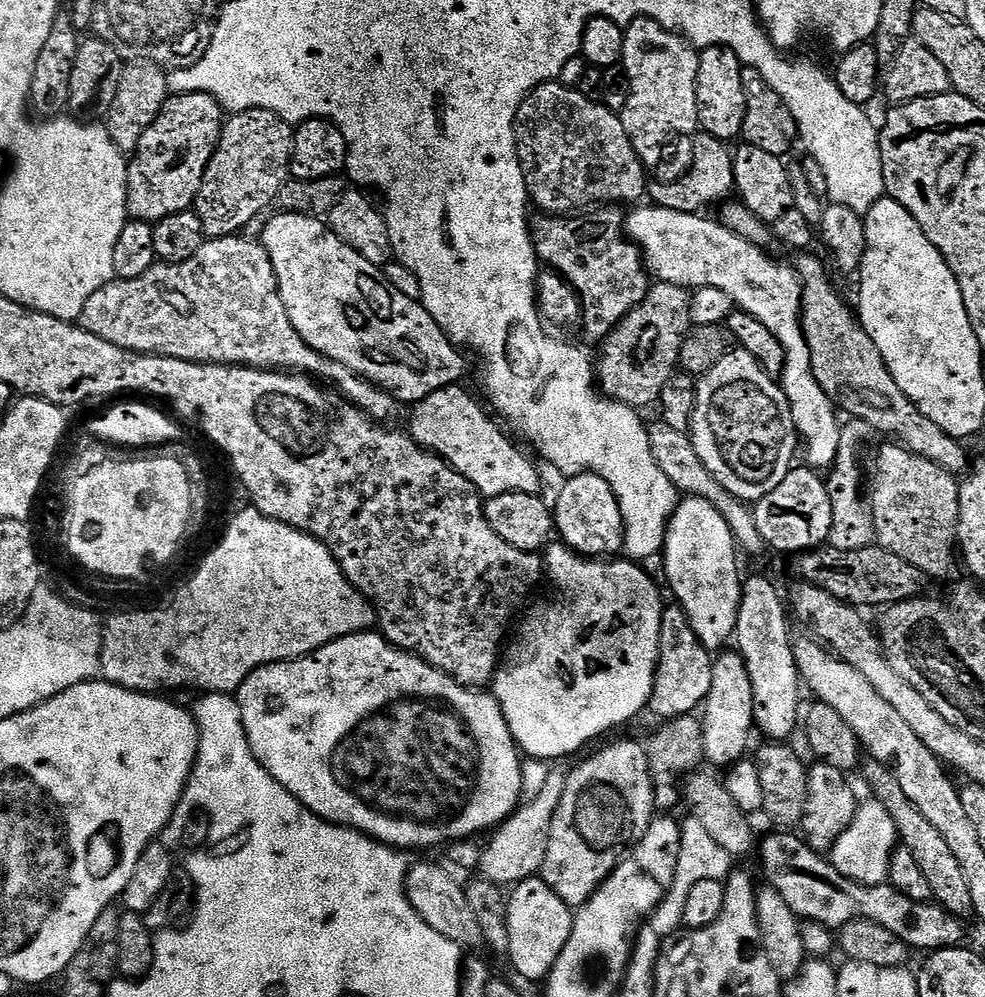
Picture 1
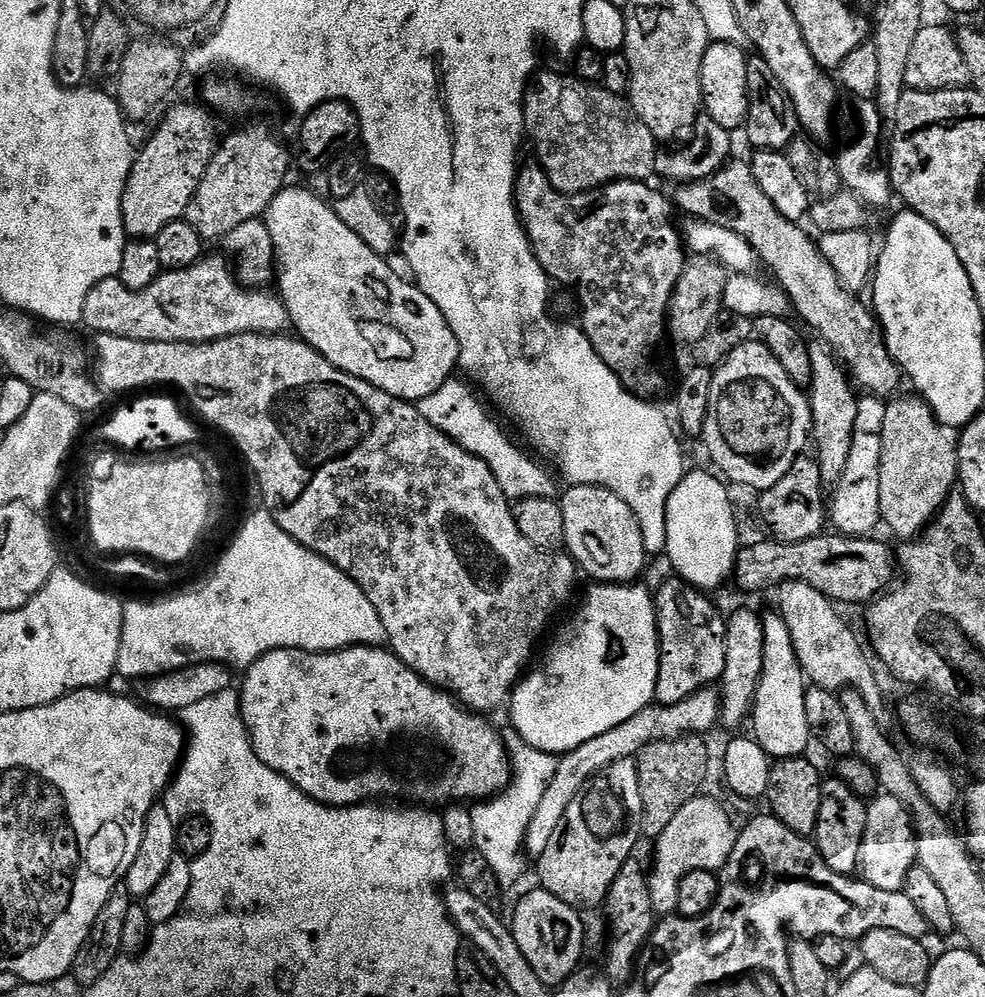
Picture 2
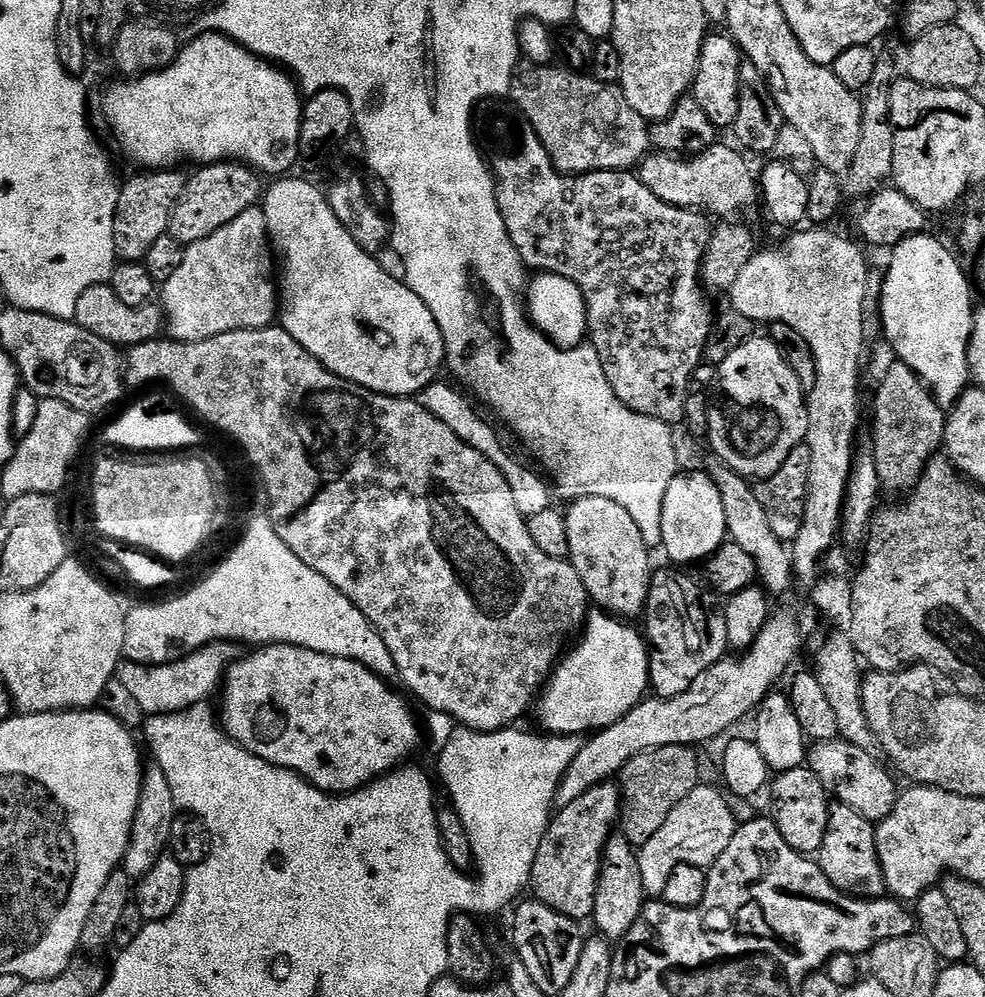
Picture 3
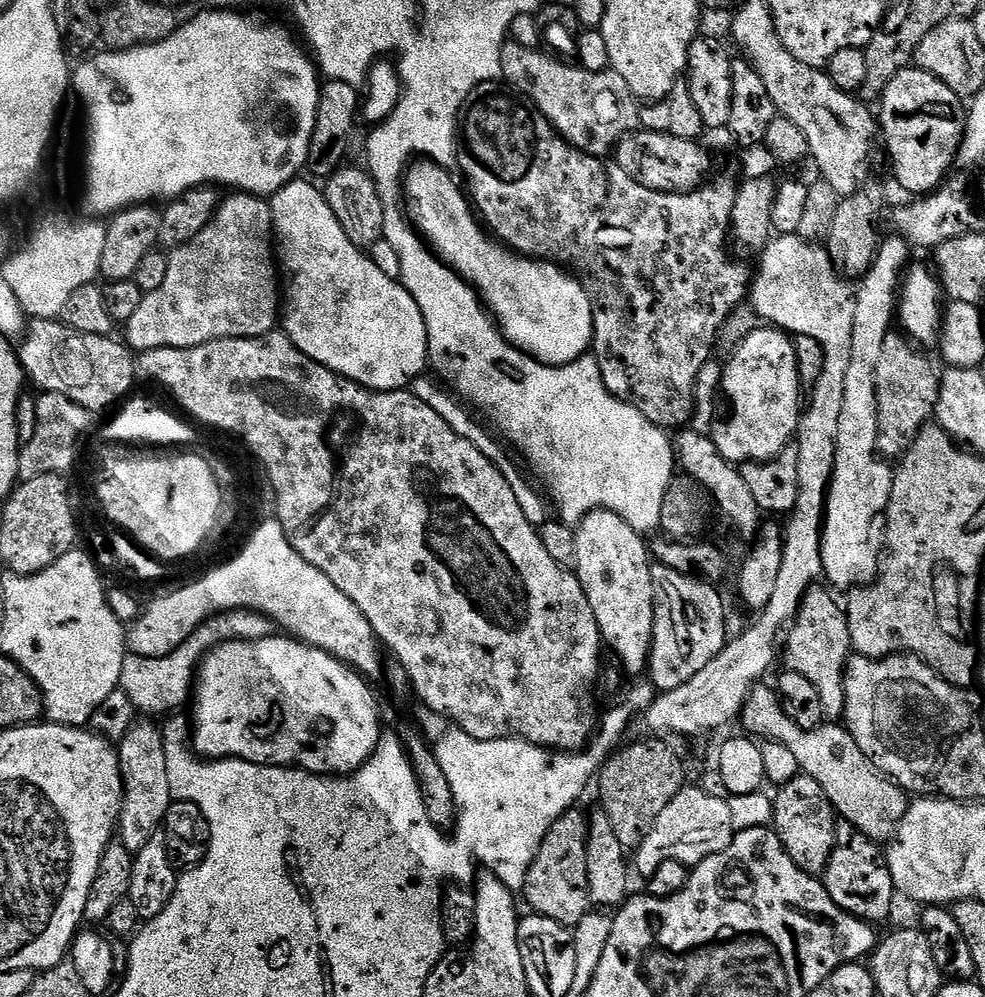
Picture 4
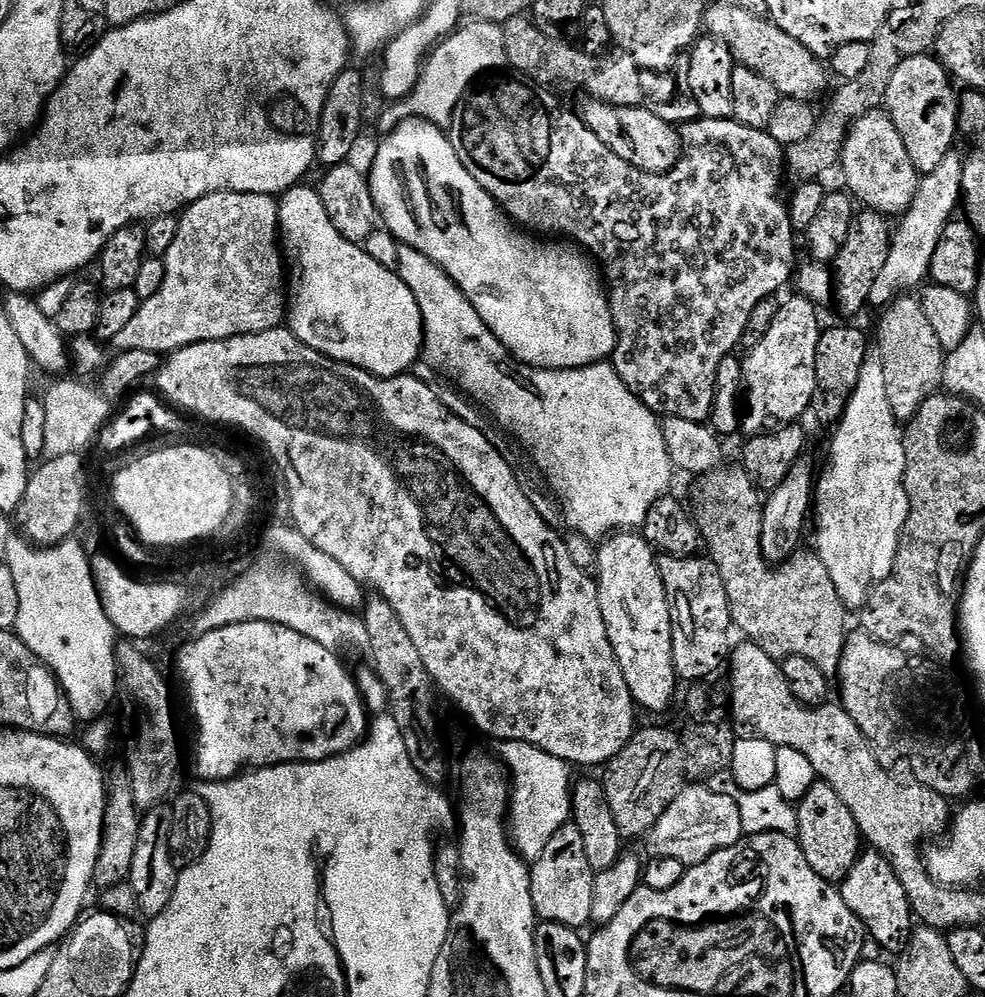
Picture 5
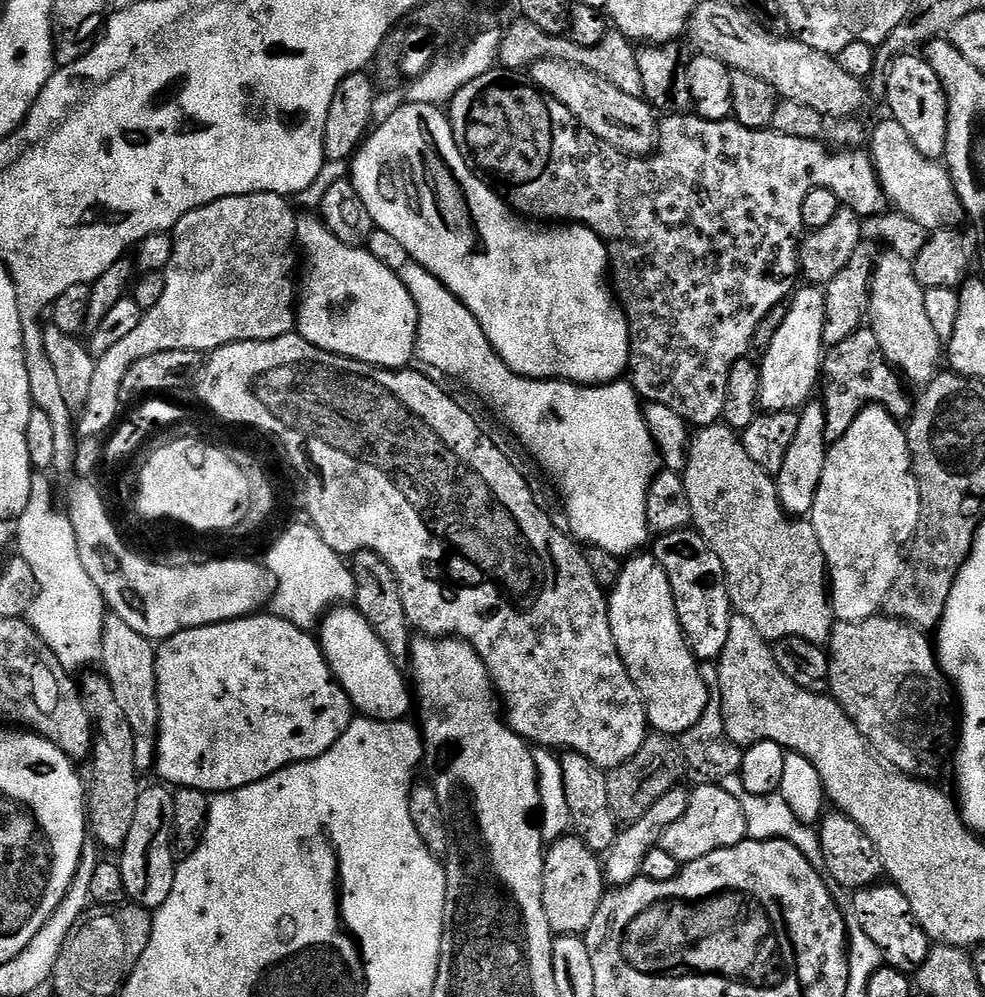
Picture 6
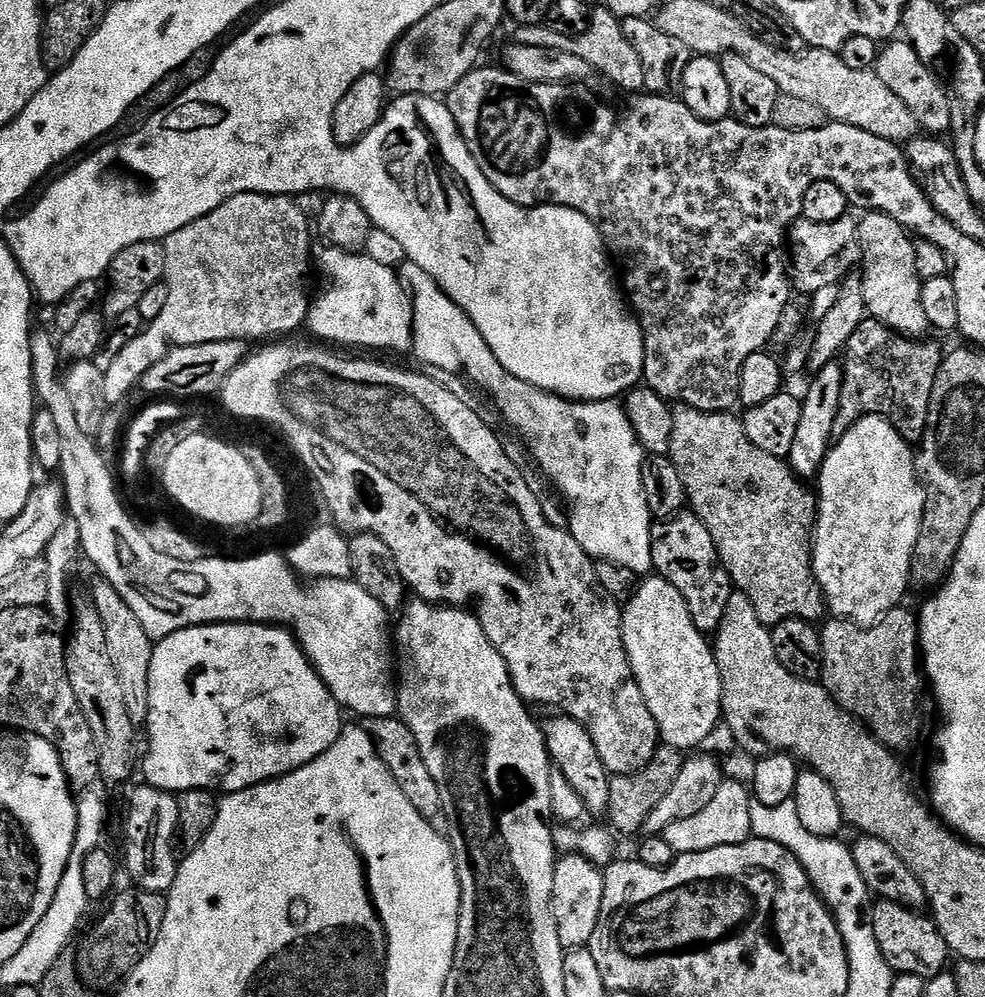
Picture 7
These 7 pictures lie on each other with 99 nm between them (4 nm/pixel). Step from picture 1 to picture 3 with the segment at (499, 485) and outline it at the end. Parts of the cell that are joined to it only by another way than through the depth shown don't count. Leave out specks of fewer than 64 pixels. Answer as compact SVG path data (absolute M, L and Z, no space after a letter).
M433 382L426 385L418 393L418 399L420 405L426 410L430 410L430 414L434 414L442 421L446 426L450 426L450 430L454 430L459 434L460 439L469 441L481 454L484 455L487 460L492 460L504 473L505 478L508 480L508 485L512 487L512 493L516 499L516 504L524 513L525 517L538 514L542 510L546 510L550 506L550 500L548 500L548 488L547 483L540 484L540 480L532 472L527 472L520 464L515 464L514 461L508 457L508 452L504 449L504 444L500 440L484 440L484 428L480 424L472 424L472 404L473 401L469 399L463 391L455 392L448 384L440 384L441 382Z

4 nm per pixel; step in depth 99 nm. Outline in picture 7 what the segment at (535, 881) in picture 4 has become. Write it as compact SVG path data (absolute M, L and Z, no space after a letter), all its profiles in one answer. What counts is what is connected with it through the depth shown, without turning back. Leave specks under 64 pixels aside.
M564 854L557 859L552 874L552 918L565 950L587 949L602 910L604 873L579 854Z

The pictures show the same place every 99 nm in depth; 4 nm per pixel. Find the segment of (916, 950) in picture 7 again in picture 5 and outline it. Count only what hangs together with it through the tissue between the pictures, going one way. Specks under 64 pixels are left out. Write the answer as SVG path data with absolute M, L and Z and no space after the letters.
M875 850L861 851L839 890L846 906L850 906L850 910L864 923L865 933L881 950L903 953L914 931L914 913L906 898L906 890L902 890L902 882L898 882L885 856Z

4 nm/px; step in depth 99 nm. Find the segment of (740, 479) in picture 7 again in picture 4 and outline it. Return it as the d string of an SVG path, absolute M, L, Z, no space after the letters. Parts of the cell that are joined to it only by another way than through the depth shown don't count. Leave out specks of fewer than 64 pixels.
M821 586L809 589L801 604L800 613L796 616L790 631L786 636L786 643L782 648L782 660L786 663L787 671L801 672L806 678L816 680L823 672L836 676L845 671L848 661L853 655L848 614L843 603L840 604Z

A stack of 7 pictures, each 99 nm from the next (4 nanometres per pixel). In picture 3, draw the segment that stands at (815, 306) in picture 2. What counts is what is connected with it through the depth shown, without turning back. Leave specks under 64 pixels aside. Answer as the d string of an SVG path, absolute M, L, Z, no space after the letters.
M717 142L705 152L693 155L691 158L653 151L640 161L638 175L641 182L654 195L662 198L662 202L670 206L699 210L713 217L716 215L724 216L720 218L732 218L735 217L732 216L735 212L750 207L755 200L756 203L758 200L757 177L754 172L752 176L751 166L743 160L745 157L735 147L732 148L727 148L723 142Z

